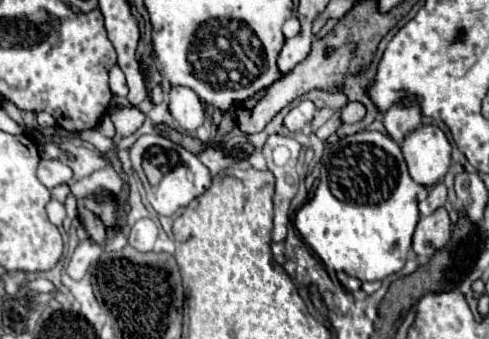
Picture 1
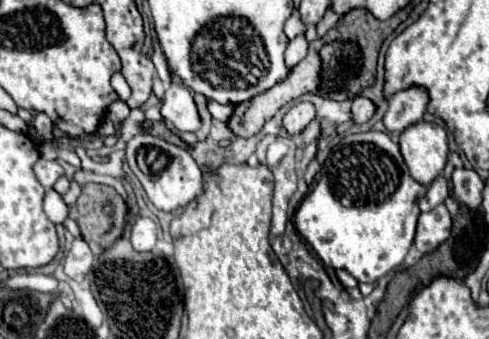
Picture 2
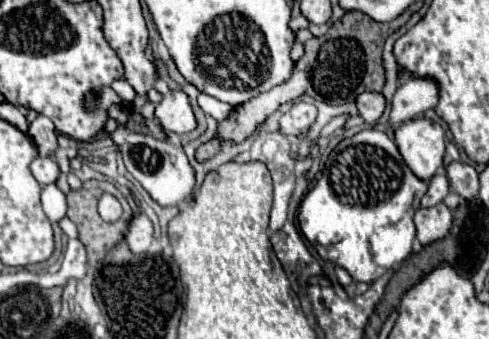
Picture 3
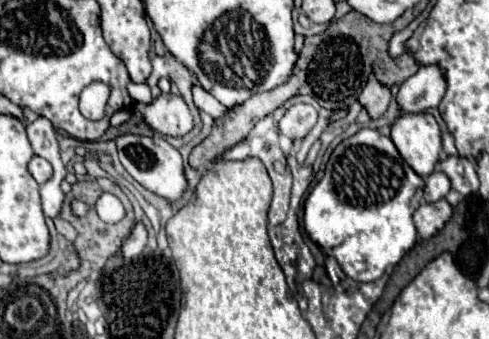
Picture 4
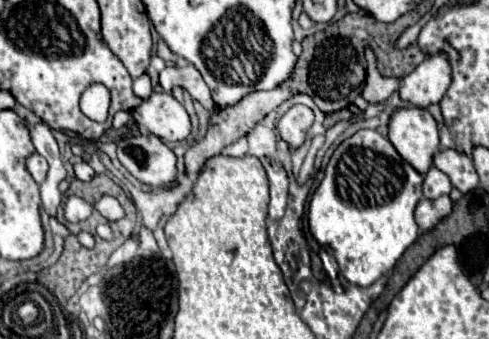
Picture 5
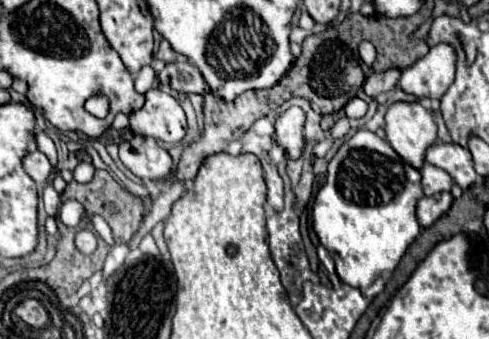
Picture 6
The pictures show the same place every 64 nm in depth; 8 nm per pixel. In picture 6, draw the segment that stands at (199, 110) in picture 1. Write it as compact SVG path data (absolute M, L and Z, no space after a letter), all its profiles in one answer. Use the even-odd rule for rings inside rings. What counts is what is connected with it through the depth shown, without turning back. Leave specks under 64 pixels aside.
M152 88L146 104L130 114L130 130L138 136L176 144L186 134L186 116L170 94L160 88Z

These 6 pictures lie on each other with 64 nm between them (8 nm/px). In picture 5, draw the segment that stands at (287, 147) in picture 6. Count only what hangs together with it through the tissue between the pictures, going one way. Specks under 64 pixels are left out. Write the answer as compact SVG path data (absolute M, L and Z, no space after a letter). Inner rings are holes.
M292 106L278 122L278 132L284 142L288 142L292 148L300 148L300 144L306 138L306 130L310 128L314 116L312 110L306 106Z

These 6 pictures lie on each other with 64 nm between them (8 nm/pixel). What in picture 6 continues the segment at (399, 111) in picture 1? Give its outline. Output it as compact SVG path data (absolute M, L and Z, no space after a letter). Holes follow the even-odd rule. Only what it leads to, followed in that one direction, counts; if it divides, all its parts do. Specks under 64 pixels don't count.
M436 44L416 60L410 68L402 70L400 86L418 98L440 98L454 80L456 52L450 44Z

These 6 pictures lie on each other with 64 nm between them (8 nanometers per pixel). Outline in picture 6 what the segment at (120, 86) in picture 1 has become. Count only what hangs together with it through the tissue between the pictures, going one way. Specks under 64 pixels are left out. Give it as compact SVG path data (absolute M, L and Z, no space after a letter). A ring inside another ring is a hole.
M144 66L140 72L138 72L138 76L136 76L136 90L138 92L148 92L150 88L152 88L152 84L154 84L154 78L156 78L156 72L154 72L154 68L152 66Z

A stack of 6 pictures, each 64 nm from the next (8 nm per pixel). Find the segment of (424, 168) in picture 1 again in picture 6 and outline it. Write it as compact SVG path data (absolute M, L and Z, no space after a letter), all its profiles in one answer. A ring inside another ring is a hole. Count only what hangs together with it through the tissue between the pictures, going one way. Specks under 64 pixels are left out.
M394 102L386 112L386 138L402 160L420 170L428 144L436 140L432 112L420 102Z

